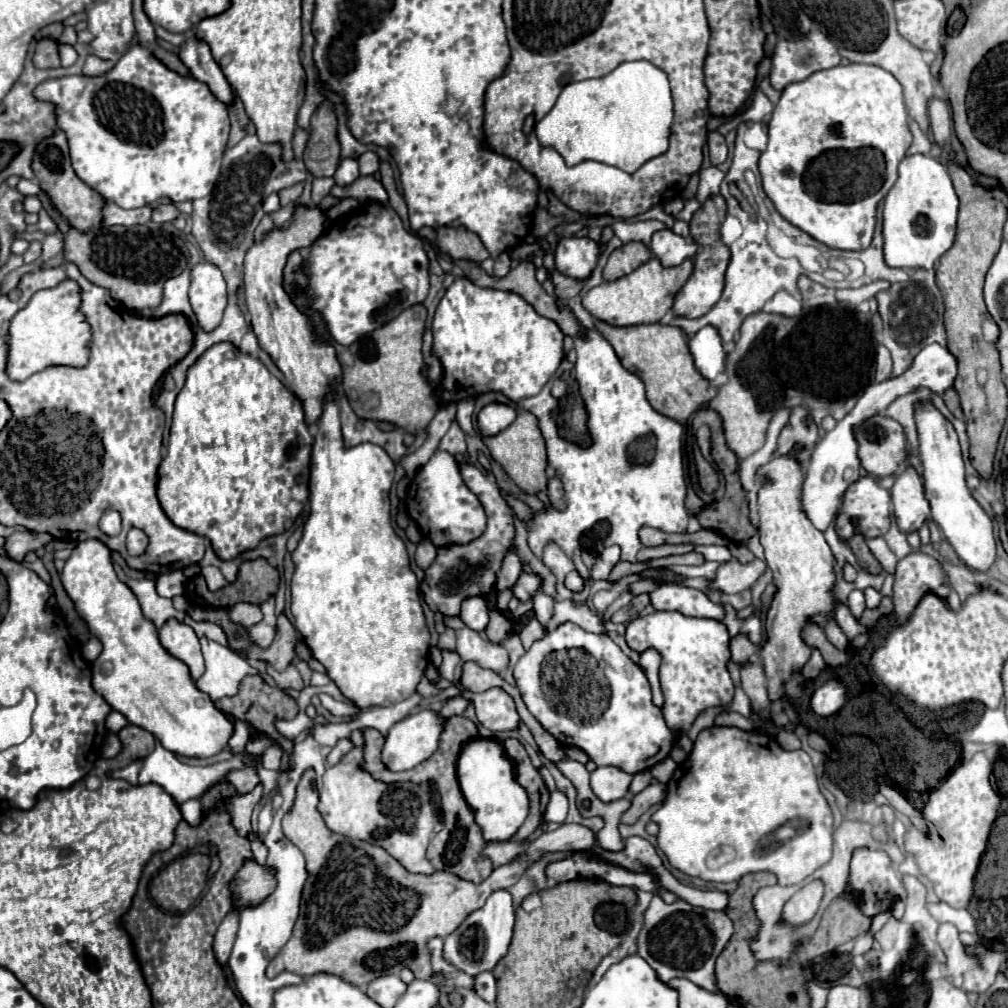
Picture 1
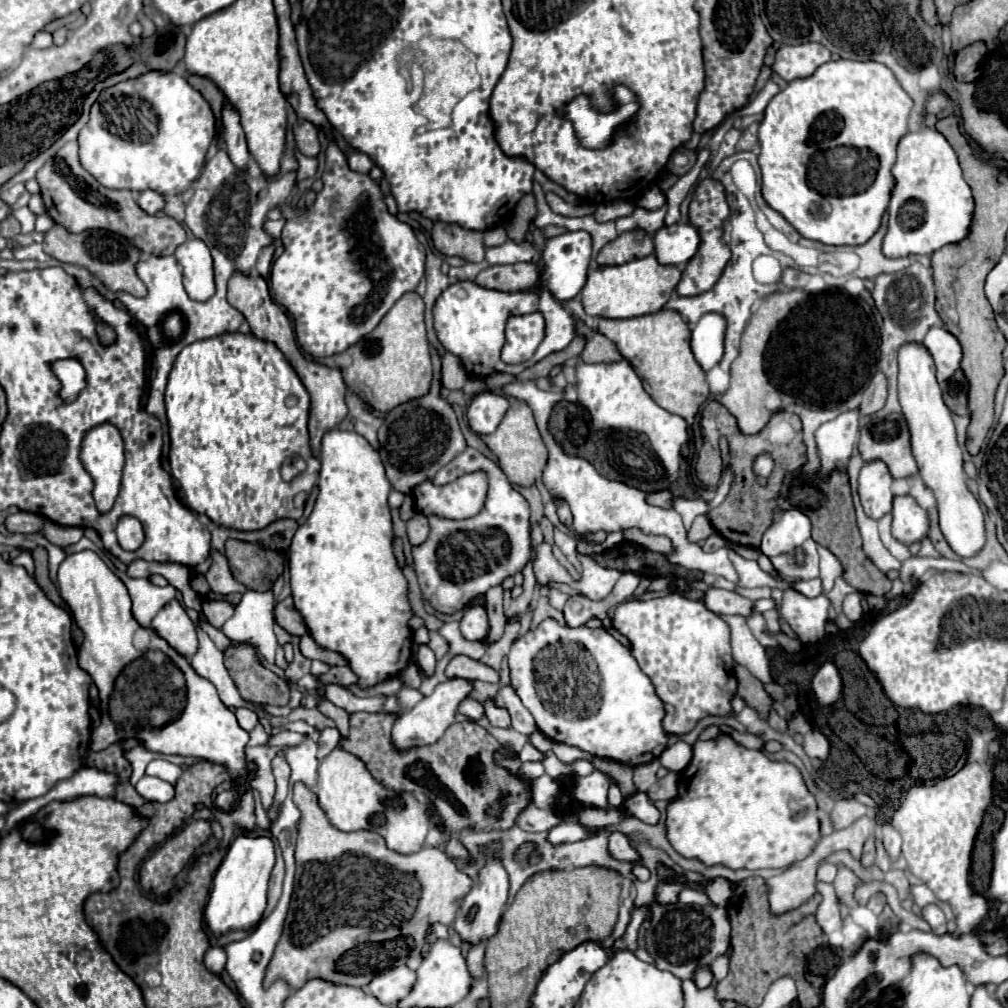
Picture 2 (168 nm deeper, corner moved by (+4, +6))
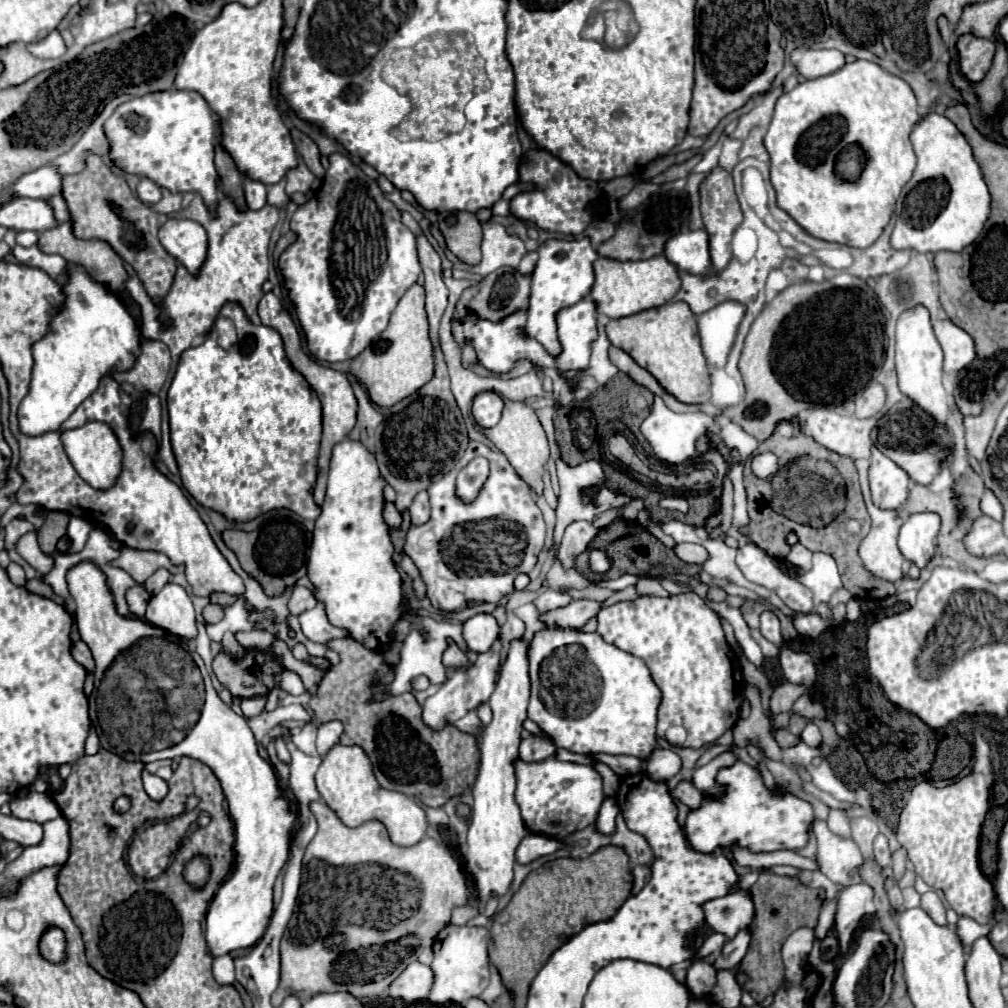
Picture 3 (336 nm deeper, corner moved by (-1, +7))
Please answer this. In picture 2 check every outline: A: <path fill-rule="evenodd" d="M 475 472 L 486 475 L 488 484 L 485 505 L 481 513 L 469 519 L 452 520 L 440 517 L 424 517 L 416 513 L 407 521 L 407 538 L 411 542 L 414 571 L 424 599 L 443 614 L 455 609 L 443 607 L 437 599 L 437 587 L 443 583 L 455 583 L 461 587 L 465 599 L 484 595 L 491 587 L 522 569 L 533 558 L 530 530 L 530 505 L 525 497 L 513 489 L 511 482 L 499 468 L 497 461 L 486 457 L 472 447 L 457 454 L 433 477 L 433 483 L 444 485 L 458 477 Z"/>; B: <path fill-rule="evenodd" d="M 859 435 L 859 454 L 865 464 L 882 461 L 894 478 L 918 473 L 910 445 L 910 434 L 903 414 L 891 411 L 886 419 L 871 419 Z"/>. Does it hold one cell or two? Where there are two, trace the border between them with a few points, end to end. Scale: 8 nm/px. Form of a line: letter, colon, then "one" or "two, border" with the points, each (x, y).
A: two, border (428, 518), (428, 535), (423, 542), (413, 546)
B: one

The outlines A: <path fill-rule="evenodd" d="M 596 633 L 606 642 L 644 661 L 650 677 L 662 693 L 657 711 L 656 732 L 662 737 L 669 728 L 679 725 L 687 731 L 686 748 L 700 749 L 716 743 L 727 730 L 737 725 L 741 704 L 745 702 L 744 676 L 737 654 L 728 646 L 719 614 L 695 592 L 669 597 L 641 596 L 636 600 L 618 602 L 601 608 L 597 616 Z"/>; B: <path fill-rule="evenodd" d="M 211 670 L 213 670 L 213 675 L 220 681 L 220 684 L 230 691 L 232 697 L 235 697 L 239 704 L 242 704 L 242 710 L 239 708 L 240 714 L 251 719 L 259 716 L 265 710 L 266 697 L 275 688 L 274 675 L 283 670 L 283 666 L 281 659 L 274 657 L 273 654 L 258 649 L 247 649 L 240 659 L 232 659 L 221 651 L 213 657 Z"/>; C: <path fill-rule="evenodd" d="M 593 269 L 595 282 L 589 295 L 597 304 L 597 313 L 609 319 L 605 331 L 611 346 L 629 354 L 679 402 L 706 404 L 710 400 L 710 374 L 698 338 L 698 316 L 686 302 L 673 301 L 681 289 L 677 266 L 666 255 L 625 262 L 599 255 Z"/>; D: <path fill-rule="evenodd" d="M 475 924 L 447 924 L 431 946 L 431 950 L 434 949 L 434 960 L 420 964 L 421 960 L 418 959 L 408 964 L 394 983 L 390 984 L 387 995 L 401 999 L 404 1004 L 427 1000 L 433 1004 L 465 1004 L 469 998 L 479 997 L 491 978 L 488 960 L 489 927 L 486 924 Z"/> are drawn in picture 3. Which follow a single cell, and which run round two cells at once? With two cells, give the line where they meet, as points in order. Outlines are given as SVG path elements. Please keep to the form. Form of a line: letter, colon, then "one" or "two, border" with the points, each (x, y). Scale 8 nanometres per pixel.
A: one
B: two, border (266, 695), (250, 695), (248, 697), (241, 697), (238, 700)
C: two, border (672, 301), (655, 307), (649, 307), (630, 315), (609, 319)
D: two, border (429, 962), (429, 968), (433, 973), (433, 984), (427, 996), (428, 999)

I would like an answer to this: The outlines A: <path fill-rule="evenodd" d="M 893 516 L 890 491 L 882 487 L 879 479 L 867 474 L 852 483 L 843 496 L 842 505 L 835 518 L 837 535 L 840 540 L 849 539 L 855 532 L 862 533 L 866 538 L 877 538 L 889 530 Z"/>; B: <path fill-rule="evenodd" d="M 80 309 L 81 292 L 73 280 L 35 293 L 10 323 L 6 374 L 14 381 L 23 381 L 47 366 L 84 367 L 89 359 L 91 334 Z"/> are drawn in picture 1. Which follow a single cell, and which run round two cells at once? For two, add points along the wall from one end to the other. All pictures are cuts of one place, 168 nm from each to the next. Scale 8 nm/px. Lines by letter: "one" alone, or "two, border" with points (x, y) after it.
A: one
B: one

